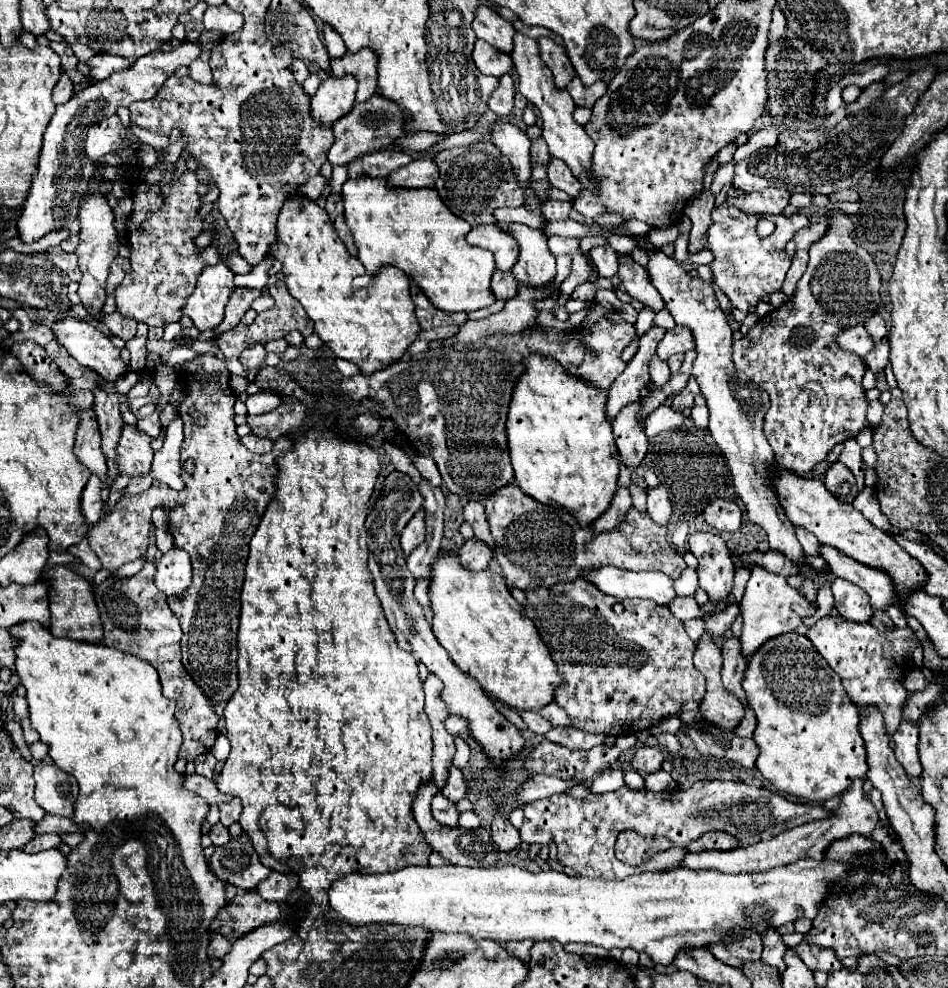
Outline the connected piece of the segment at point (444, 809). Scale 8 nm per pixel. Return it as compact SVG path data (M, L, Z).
M437 793L431 801L431 812L433 817L445 825L445 827L459 827L459 811L455 809L455 805L443 797L441 793Z

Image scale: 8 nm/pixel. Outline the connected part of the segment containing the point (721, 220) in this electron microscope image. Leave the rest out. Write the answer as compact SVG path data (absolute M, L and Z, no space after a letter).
M731 203L717 205L711 217L713 223L705 235L705 247L713 253L713 261L709 263L713 283L727 295L731 303L731 317L741 323L757 301L769 301L771 293L781 291L781 281L785 281L785 273L791 267L791 257L785 253L785 245L799 229L809 225L809 219L805 215L773 215L769 219L775 223L775 231L767 239L761 239L755 233L757 217L737 209Z

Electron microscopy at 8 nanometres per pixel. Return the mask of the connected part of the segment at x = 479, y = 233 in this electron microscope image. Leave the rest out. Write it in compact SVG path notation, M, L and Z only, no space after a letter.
M493 225L475 227L467 235L467 241L469 241L469 245L489 249L495 255L497 269L501 269L501 271L511 271L513 265L517 263L519 245L509 233L501 231L499 227L493 227Z

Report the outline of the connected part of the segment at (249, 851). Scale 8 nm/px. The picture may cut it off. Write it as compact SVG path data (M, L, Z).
M233 841L231 847L229 843L225 847L215 847L209 865L223 883L243 891L253 891L271 873L269 867L257 859L255 849L247 841Z

